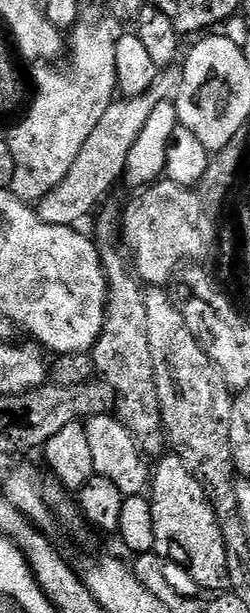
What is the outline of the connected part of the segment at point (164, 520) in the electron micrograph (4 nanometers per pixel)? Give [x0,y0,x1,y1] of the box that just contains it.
[148,452,230,592]

